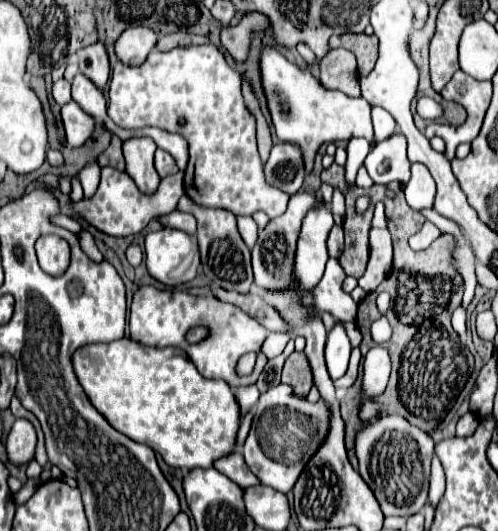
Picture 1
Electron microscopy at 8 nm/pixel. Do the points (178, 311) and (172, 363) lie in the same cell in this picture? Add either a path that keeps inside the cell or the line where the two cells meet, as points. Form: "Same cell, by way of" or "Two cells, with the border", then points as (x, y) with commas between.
Two cells, with the border (130, 337), (134, 341), (139, 341), (144, 345), (151, 345), (153, 348), (173, 346), (173, 348), (183, 349), (202, 377), (225, 381), (233, 388)

